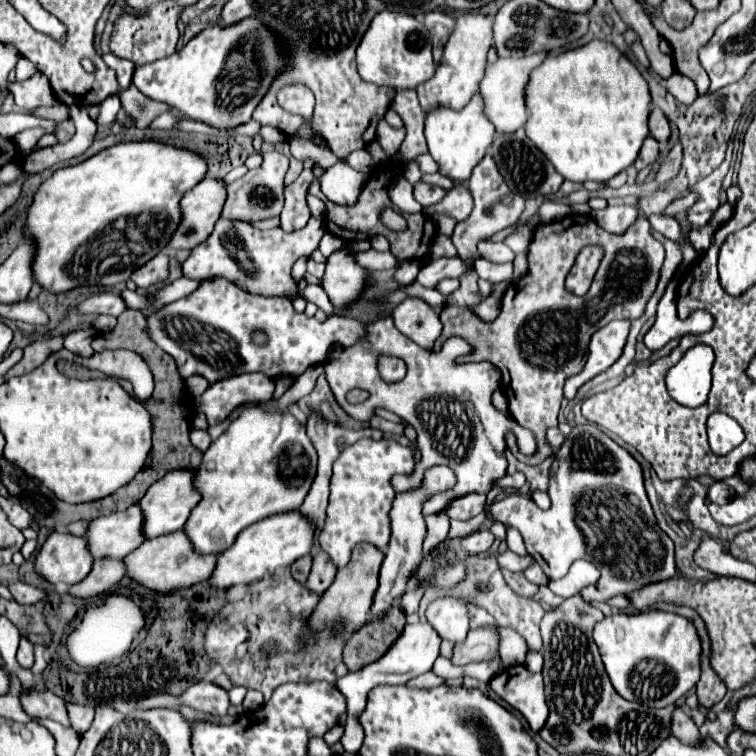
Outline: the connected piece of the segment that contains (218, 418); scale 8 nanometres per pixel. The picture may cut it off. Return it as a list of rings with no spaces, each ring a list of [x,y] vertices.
[[[240,374],[214,382],[196,398],[196,408],[206,414],[208,424],[222,422],[234,408],[248,402],[266,402],[272,398],[274,380],[264,374]]]

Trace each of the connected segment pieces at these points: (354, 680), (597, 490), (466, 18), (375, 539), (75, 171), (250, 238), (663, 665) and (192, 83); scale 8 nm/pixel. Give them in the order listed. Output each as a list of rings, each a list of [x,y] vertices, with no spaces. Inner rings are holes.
[[[418,622],[418,624],[408,624],[404,628],[404,632],[400,634],[398,642],[390,648],[390,652],[386,652],[378,662],[374,664],[368,664],[366,668],[362,668],[360,672],[352,672],[352,674],[346,674],[344,678],[340,678],[334,686],[344,694],[346,702],[348,702],[348,712],[346,712],[346,724],[344,724],[344,736],[342,736],[342,746],[346,752],[350,754],[356,754],[362,746],[362,740],[364,740],[364,730],[362,730],[362,724],[358,722],[358,716],[364,712],[366,708],[366,698],[368,698],[368,692],[376,686],[382,686],[382,684],[406,684],[408,680],[428,672],[434,664],[434,660],[438,658],[438,650],[440,650],[440,642],[442,638],[438,636],[438,632],[434,632],[434,628],[428,624],[428,622]]]
[[[584,424],[584,426],[574,426],[572,432],[566,436],[564,444],[560,446],[560,450],[554,454],[554,462],[550,466],[550,498],[552,498],[550,510],[542,512],[538,506],[514,506],[514,494],[510,494],[504,500],[494,502],[490,512],[494,520],[498,520],[500,516],[502,520],[498,522],[510,524],[520,530],[528,554],[536,558],[536,562],[542,566],[544,574],[550,580],[558,580],[566,576],[570,564],[578,558],[592,562],[602,572],[602,576],[594,586],[582,588],[580,596],[590,604],[604,602],[612,596],[628,594],[646,584],[660,582],[676,574],[674,544],[658,528],[642,482],[644,482],[642,468],[632,458],[632,454],[622,446],[618,446],[594,424]]]
[[[462,14],[456,18],[456,28],[444,48],[444,56],[436,68],[434,78],[416,88],[424,112],[430,112],[438,106],[460,110],[478,92],[478,84],[486,68],[486,54],[492,48],[492,24],[494,16],[490,14]]]
[[[390,438],[358,440],[340,454],[340,458],[334,462],[326,522],[318,536],[320,548],[330,554],[338,568],[348,564],[352,548],[360,542],[370,542],[386,550],[386,544],[390,542],[390,508],[396,496],[390,486],[390,478],[396,473],[409,475],[412,470],[412,448],[400,446]]]
[[[152,140],[120,142],[76,166],[56,170],[38,188],[24,228],[24,234],[38,244],[32,264],[36,282],[40,282],[44,290],[56,294],[76,286],[114,286],[126,282],[136,268],[144,266],[166,248],[170,236],[178,228],[178,220],[182,220],[180,200],[184,192],[194,188],[206,176],[206,170],[208,164],[204,156]]]
[[[218,220],[214,232],[198,244],[182,264],[186,278],[206,278],[206,276],[222,276],[240,288],[260,294],[260,296],[290,296],[294,298],[298,292],[296,282],[290,276],[294,262],[300,256],[310,256],[316,248],[320,238],[326,234],[326,224],[322,220],[308,220],[302,230],[284,232],[282,228],[272,230],[258,230],[248,222],[232,222],[232,220]]]
[[[644,612],[636,616],[612,614],[594,628],[606,674],[614,690],[630,702],[652,708],[674,704],[700,678],[700,638],[690,620],[670,612]]]
[[[252,16],[232,26],[212,24],[210,28],[196,34],[182,50],[174,52],[172,56],[138,66],[132,82],[140,92],[150,96],[152,100],[170,104],[182,116],[206,122],[216,128],[236,128],[252,118],[254,108],[266,96],[278,72],[286,68],[286,60],[280,60],[280,56],[286,56],[286,52],[278,52],[278,46],[274,44],[274,32],[270,32],[266,24],[258,24],[258,20],[254,20]]]

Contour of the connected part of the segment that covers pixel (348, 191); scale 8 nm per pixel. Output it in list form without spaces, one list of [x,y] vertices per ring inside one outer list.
[[[340,162],[328,168],[326,174],[320,178],[322,192],[326,192],[326,198],[342,206],[350,206],[358,202],[364,182],[366,182],[366,174],[350,168],[348,164],[340,164]]]

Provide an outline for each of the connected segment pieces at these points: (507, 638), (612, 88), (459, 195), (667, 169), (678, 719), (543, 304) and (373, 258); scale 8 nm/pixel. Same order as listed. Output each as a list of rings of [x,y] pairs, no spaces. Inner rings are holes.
[[[500,628],[500,648],[498,648],[498,656],[502,658],[504,666],[514,666],[514,664],[524,664],[528,646],[526,640],[522,640],[522,636],[518,636],[518,632],[510,630],[510,628]]]
[[[590,40],[580,48],[548,56],[536,70],[532,70],[530,84],[526,88],[526,136],[538,144],[538,148],[542,148],[546,158],[556,166],[558,172],[562,172],[566,180],[606,182],[634,164],[644,138],[650,134],[650,102],[650,88],[640,70],[612,42]]]
[[[456,186],[438,204],[424,208],[424,212],[426,214],[446,214],[446,216],[452,216],[456,222],[466,220],[466,216],[470,216],[472,212],[470,192],[464,186]]]
[[[674,144],[674,148],[670,150],[670,154],[666,156],[666,160],[660,164],[660,168],[656,172],[656,182],[664,184],[670,178],[674,178],[680,172],[680,164],[682,164],[682,146]]]
[[[674,708],[672,712],[672,734],[686,742],[686,744],[696,744],[700,742],[700,732],[698,732],[698,726],[694,724],[694,720],[682,710],[682,708]]]
[[[570,214],[558,222],[540,224],[536,228],[534,240],[532,240],[530,250],[528,250],[530,268],[520,280],[516,280],[508,286],[508,292],[502,296],[500,316],[494,322],[490,322],[490,324],[480,322],[472,312],[468,312],[466,308],[460,308],[460,306],[446,304],[442,308],[440,320],[444,324],[444,330],[434,344],[434,350],[440,350],[442,344],[450,336],[460,336],[468,344],[472,344],[474,354],[458,357],[456,362],[458,364],[482,362],[482,360],[492,362],[502,374],[502,390],[508,398],[510,416],[516,420],[516,424],[520,424],[536,434],[538,452],[534,456],[524,456],[516,448],[514,432],[506,432],[506,444],[520,462],[524,462],[528,466],[536,466],[554,454],[552,446],[546,440],[546,428],[558,424],[558,410],[560,410],[560,404],[564,398],[564,392],[562,392],[564,380],[568,376],[578,374],[584,368],[588,340],[598,328],[606,326],[608,322],[612,322],[616,318],[634,320],[634,318],[642,316],[644,306],[654,292],[654,282],[658,282],[658,272],[660,272],[662,262],[664,262],[664,246],[650,234],[650,222],[646,218],[638,218],[624,234],[610,234],[610,232],[598,228],[598,224],[594,224],[594,220],[590,220],[588,216]],[[588,244],[600,244],[606,254],[604,254],[604,260],[602,260],[596,276],[594,276],[594,286],[588,290],[586,296],[580,298],[580,296],[572,296],[564,288],[564,280],[566,280],[568,270],[572,268],[572,262],[576,260],[578,252],[582,250],[582,246],[588,246]]]
[[[360,252],[356,260],[360,266],[366,266],[368,270],[390,270],[400,266],[400,260],[396,260],[390,252]]]

